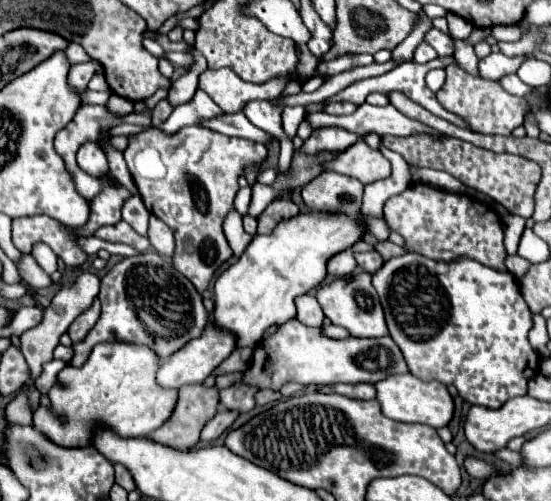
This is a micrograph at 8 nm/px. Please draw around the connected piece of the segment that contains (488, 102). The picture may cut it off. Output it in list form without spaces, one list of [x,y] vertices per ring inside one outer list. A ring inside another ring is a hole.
[[[450,64],[444,70],[446,70],[446,82],[436,92],[436,98],[442,104],[442,108],[460,116],[474,132],[508,136],[516,126],[520,126],[524,122],[524,116],[526,116],[526,110],[528,110],[528,102],[524,98],[508,94],[494,80],[484,80],[484,78],[470,76],[460,66]]]

